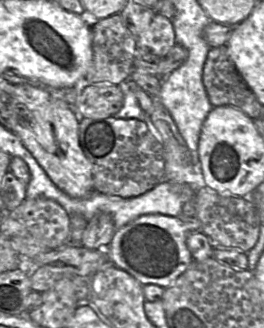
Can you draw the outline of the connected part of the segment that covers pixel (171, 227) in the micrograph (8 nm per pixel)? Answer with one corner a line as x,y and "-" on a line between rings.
146,214
117,229
106,252
109,255
109,261
129,273
141,285
156,284
166,289
193,263
193,257
187,246
187,237
188,233
178,217

